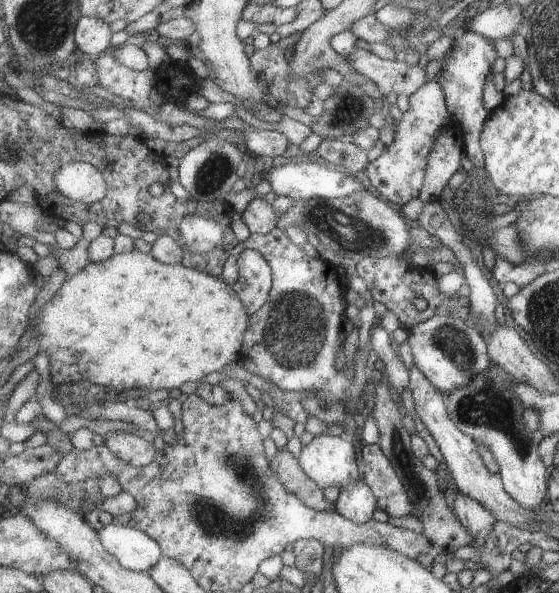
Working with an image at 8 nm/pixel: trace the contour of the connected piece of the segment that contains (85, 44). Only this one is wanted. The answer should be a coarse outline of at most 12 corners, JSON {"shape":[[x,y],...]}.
{"shape":[[83,17],[75,28],[76,46],[83,53],[111,50],[111,26]]}

